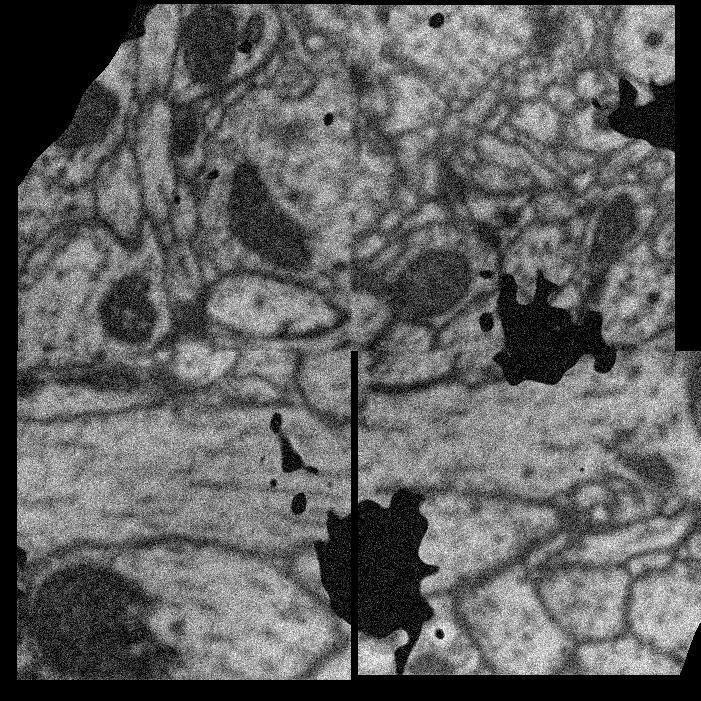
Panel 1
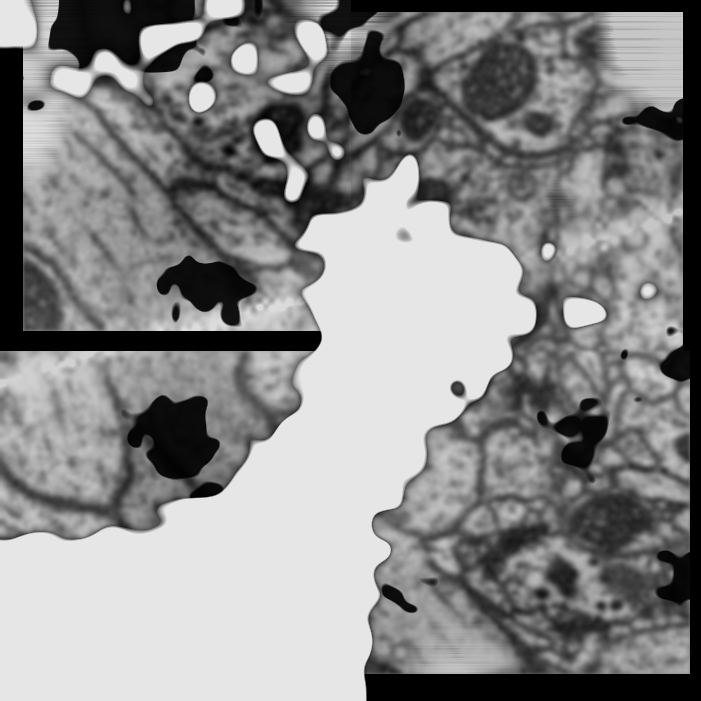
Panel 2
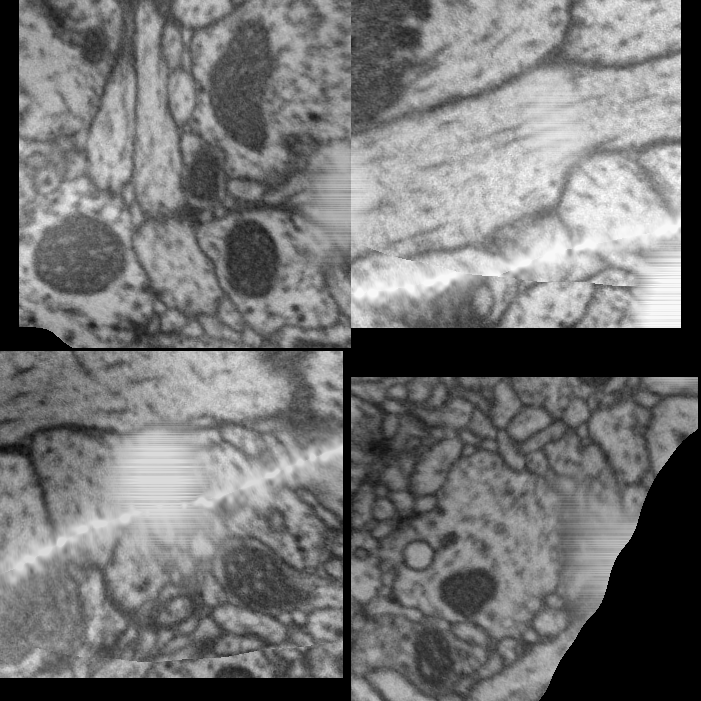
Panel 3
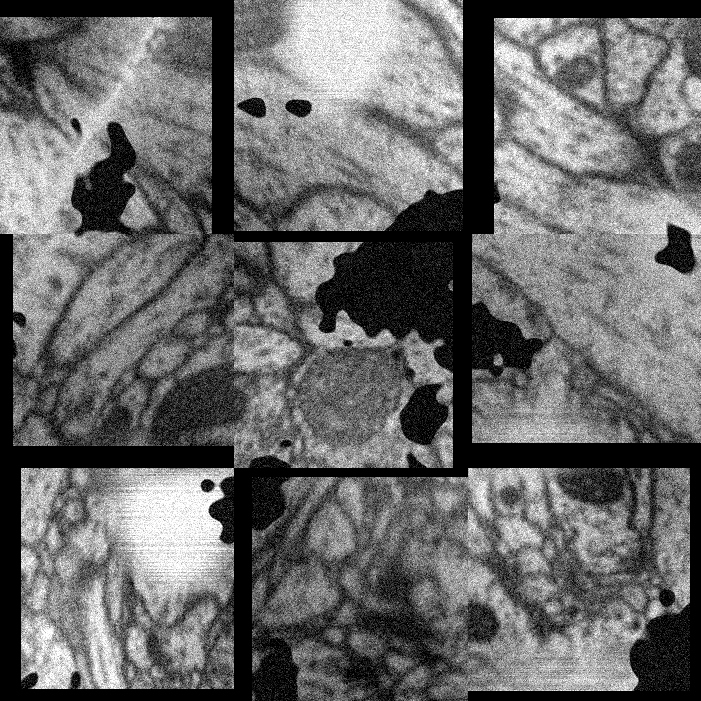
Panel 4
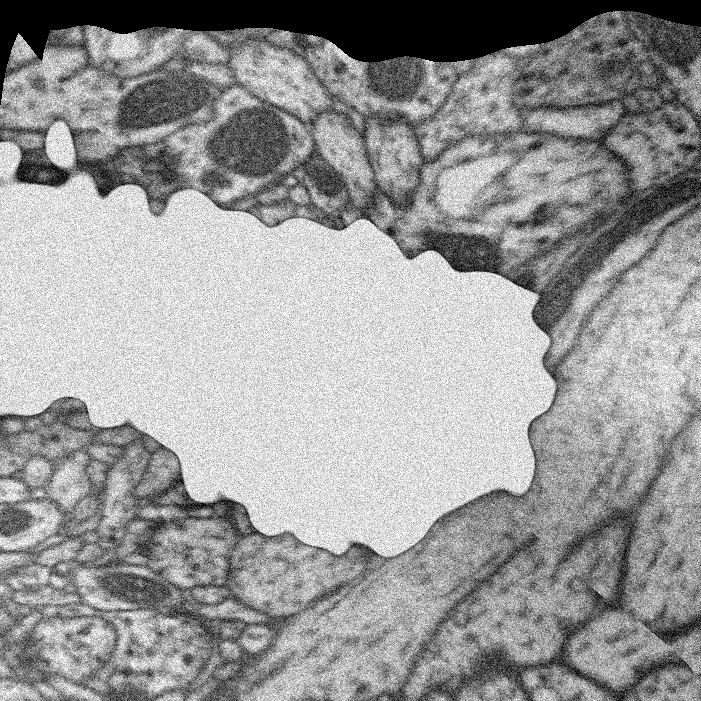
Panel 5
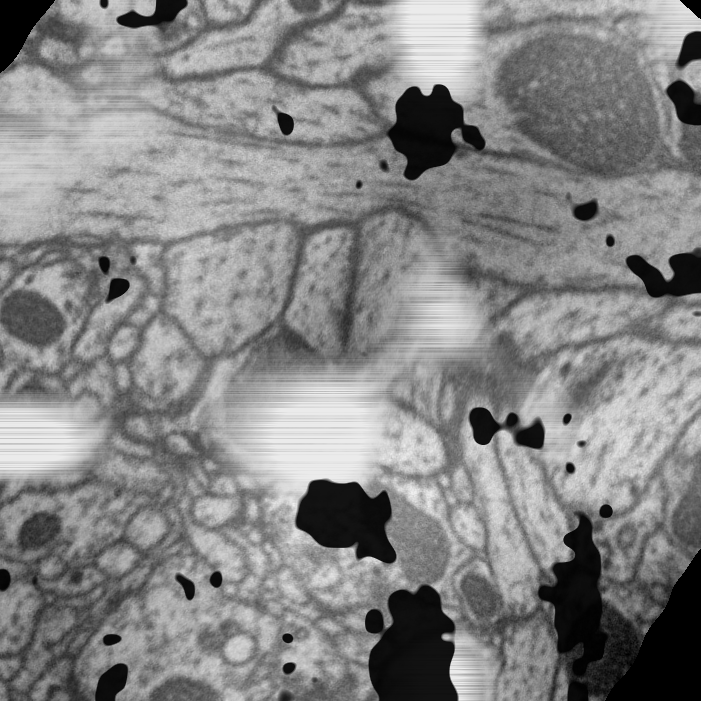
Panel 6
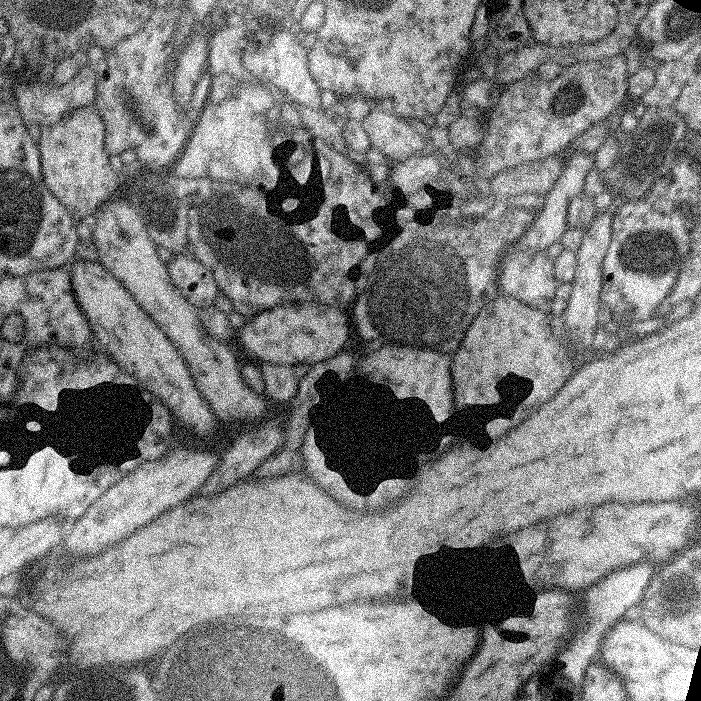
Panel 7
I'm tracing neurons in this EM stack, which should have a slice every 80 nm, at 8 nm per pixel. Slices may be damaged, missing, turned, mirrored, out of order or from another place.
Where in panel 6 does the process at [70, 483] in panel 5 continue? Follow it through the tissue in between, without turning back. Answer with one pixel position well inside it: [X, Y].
[120, 560]

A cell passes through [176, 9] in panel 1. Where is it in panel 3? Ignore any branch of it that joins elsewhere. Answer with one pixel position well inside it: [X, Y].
[183, 274]

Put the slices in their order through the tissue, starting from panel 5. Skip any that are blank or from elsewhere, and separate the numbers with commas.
5, 1, 2, 3, 6, 7, 4

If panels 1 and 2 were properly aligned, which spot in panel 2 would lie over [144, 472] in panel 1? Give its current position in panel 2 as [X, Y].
[130, 248]

